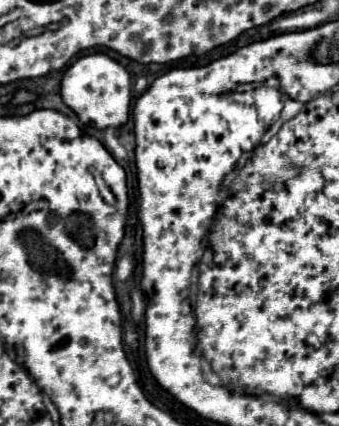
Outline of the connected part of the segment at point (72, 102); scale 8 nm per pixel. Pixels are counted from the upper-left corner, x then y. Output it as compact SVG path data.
M95 52L77 58L71 68L65 70L61 80L63 102L77 114L83 124L93 124L99 130L119 128L129 120L131 102L131 78L129 72L107 54Z

